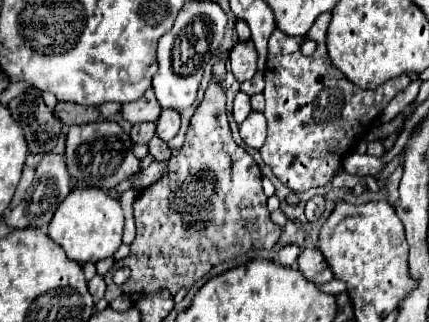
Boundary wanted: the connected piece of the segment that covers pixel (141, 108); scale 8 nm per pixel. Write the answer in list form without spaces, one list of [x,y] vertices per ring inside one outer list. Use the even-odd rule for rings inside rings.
[[[149,88],[139,100],[135,102],[129,102],[129,104],[123,104],[123,110],[121,110],[123,118],[129,120],[131,124],[139,124],[139,122],[155,122],[161,114],[161,106],[155,98],[155,92],[153,88]]]

